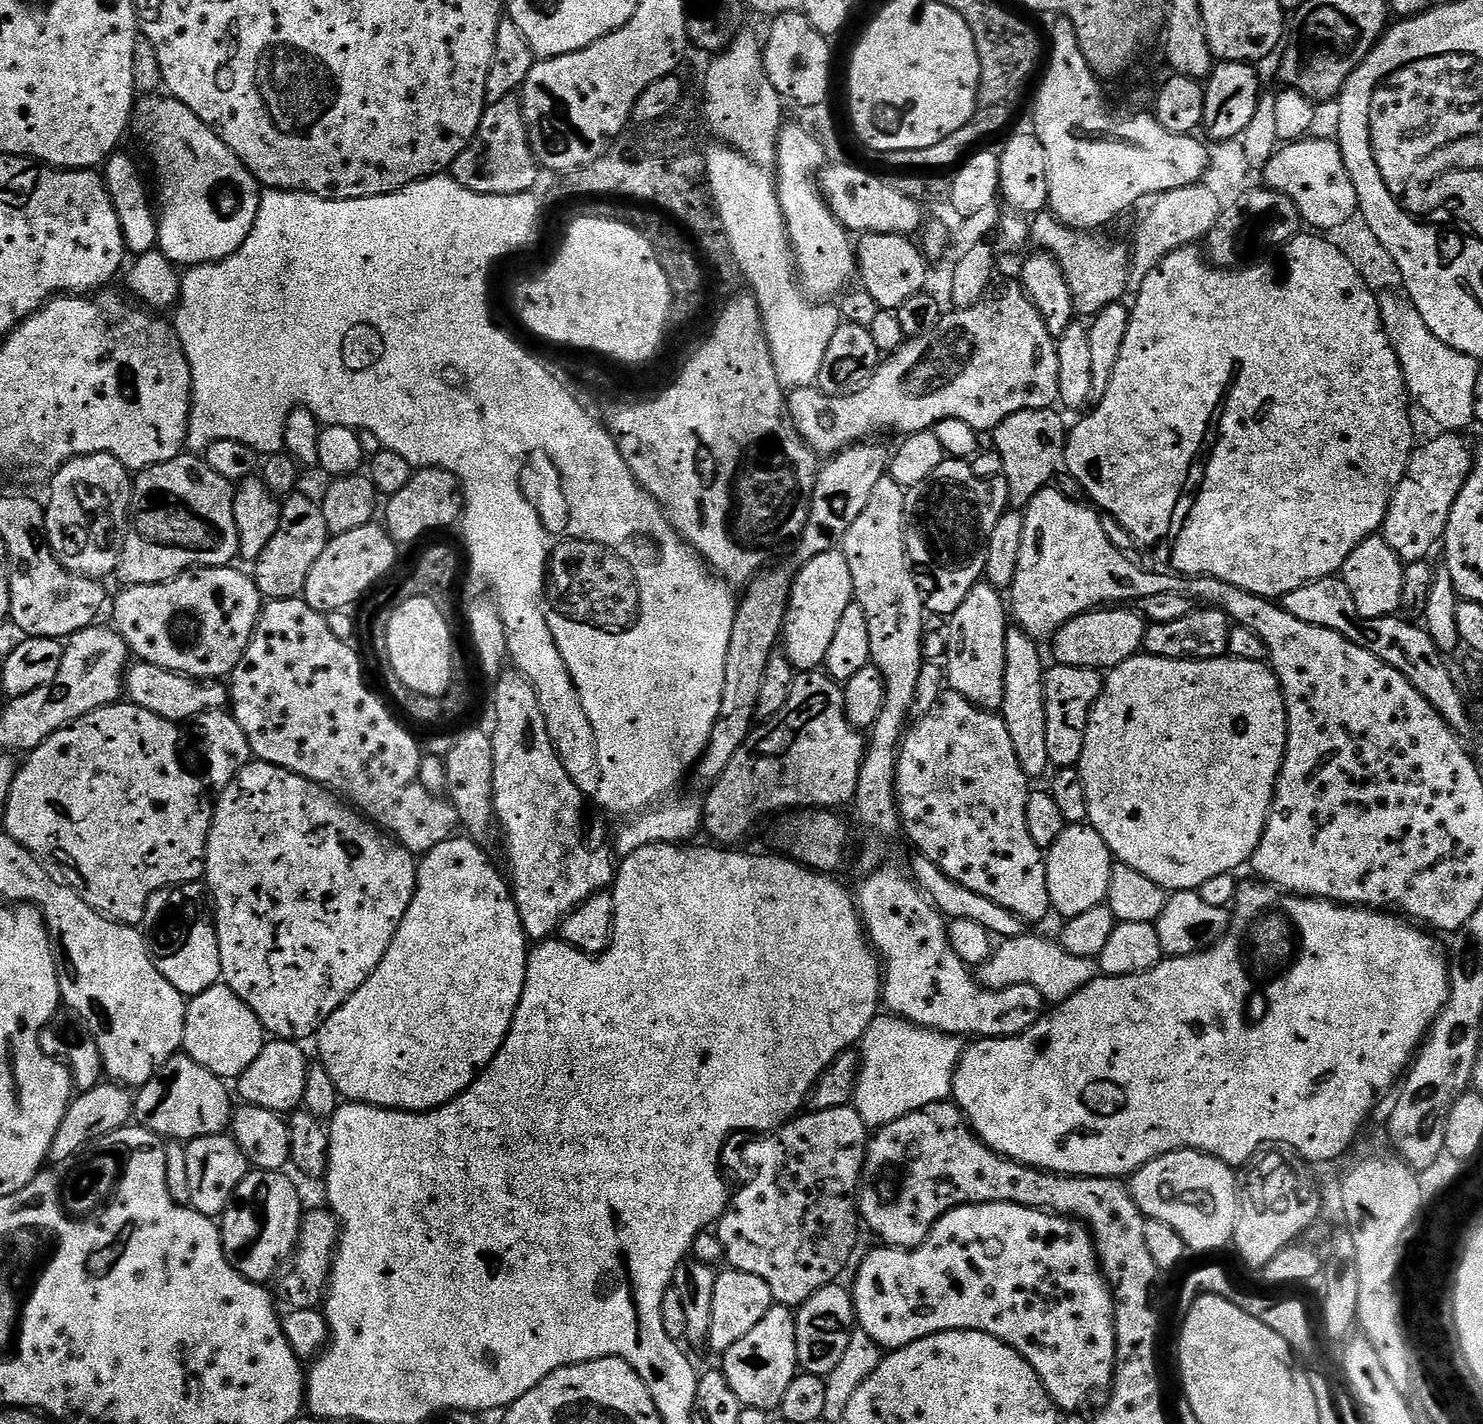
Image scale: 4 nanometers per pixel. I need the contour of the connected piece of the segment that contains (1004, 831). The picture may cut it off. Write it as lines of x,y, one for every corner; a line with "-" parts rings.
948,690
945,696
917,722
907,729
900,745
900,757
896,763
896,805
900,807
900,827
903,835
908,835
910,843
916,847
919,855
925,856
934,866
942,870
954,882
966,886
966,890
974,890
974,894
982,894
982,898
990,898
990,902
998,902
998,906
1006,906
1019,920
1029,925
1044,920
1052,912
1050,890
1048,889
1048,862
1045,853
1030,838
1030,829
1026,826
1026,802
1030,791
1030,777
1018,766
1018,754
1014,754
1014,742
1010,742
1010,730
1006,730
1003,715
987,712
984,708
974,706
962,694

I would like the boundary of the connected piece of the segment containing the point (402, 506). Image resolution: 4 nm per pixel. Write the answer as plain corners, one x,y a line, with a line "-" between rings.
426,468
417,471
410,482
406,482
398,494
387,497
382,508
382,523
397,545
412,544
419,536
427,532
436,532
439,528
448,528
457,523
462,511
460,486
451,472
441,468

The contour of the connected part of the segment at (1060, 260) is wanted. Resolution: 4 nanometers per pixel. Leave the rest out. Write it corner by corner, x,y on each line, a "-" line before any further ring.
1048,210
1035,213
1030,220
1031,243
1036,243
1037,249
1051,255
1061,267
1075,311
1084,318
1097,316
1106,306
1121,303
1125,299
1124,294
1129,291
1132,264
1129,245
1100,235
1104,234
1066,226

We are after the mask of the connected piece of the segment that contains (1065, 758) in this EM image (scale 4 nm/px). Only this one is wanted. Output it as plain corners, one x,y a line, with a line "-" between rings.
1053,663
1045,671
1046,751
1050,753
1050,765
1053,769
1076,768
1079,765
1082,746
1086,742
1088,719
1103,689
1104,676
1095,668

